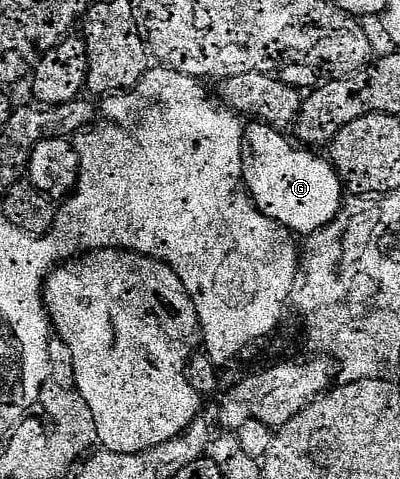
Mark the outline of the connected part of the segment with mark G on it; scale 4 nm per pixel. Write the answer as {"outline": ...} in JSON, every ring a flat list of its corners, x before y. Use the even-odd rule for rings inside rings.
{"outline":[[248,125,245,130,245,157,241,179,247,193,251,195,251,201,265,216,269,216,274,222,279,222,296,235,300,234,299,236,316,233,324,226,334,223,339,205,343,202,343,196,345,197,345,189,332,163,326,157,318,158,315,155,318,153,296,144,290,137,287,139,283,135,286,133,280,132,274,126,251,125]]}

